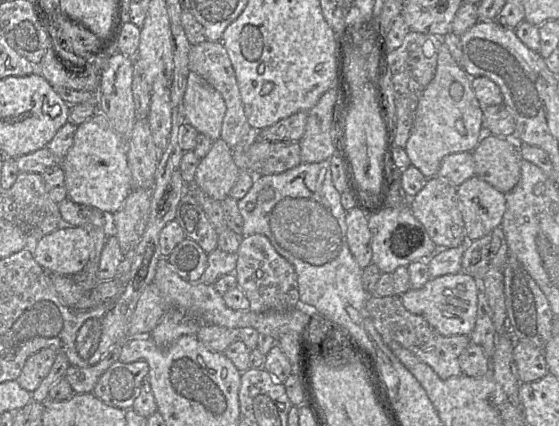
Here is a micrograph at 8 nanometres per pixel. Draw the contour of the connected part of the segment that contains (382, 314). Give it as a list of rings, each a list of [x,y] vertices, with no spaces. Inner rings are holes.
[[[399,295],[371,296],[366,302],[366,310],[383,342],[390,348],[401,346],[422,362],[430,366],[441,379],[463,375],[458,358],[471,342],[469,336],[443,336],[437,332],[423,317],[409,312],[402,304]]]

